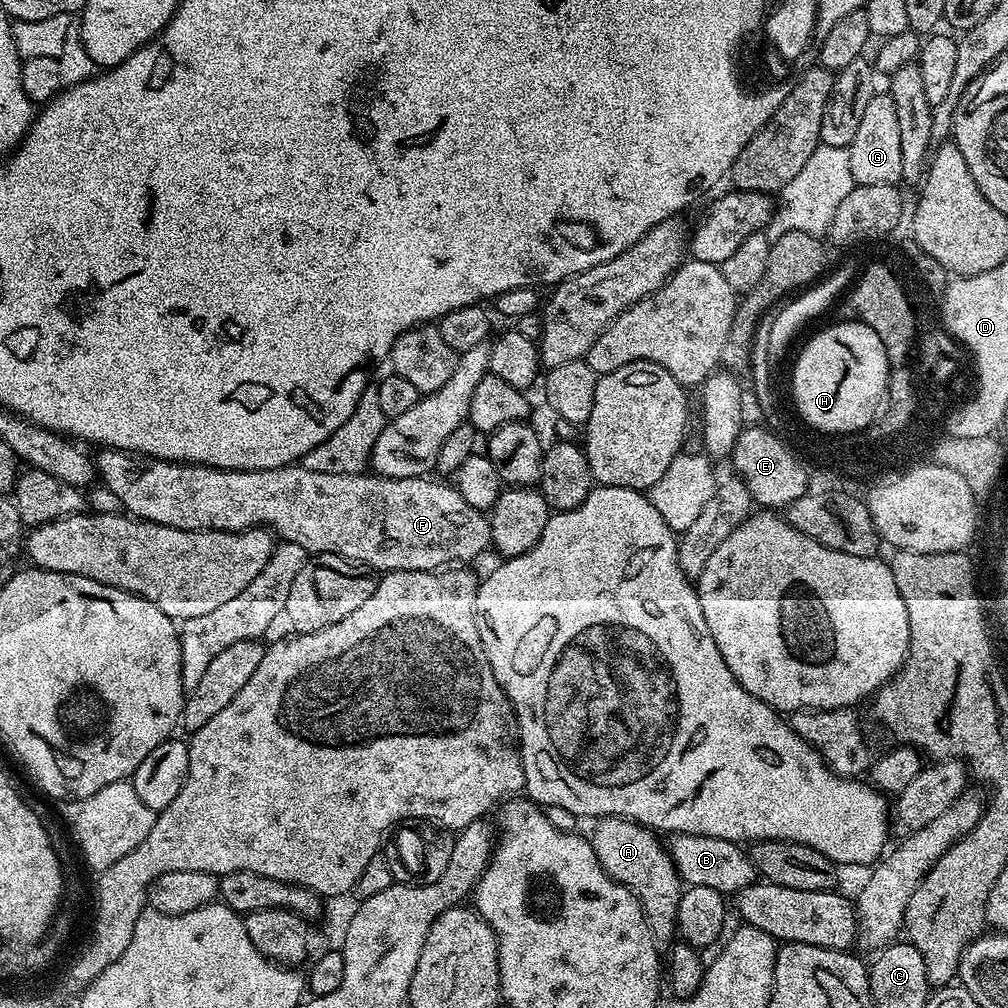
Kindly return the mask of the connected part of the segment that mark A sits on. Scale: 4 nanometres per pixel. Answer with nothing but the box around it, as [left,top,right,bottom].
[590,816,682,945]

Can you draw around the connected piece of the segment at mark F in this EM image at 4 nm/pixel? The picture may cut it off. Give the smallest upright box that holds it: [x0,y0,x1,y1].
[94,448,492,573]

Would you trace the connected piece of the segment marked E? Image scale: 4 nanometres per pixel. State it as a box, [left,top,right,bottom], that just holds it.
[730,427,804,510]

